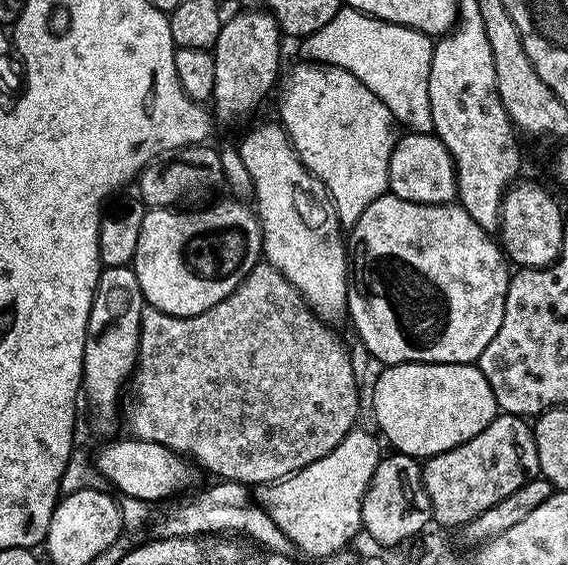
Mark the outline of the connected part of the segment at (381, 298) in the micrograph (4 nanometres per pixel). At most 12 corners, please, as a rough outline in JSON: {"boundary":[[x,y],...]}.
{"boundary":[[390,194],[350,232],[380,365],[478,361],[502,247],[458,202]]}

